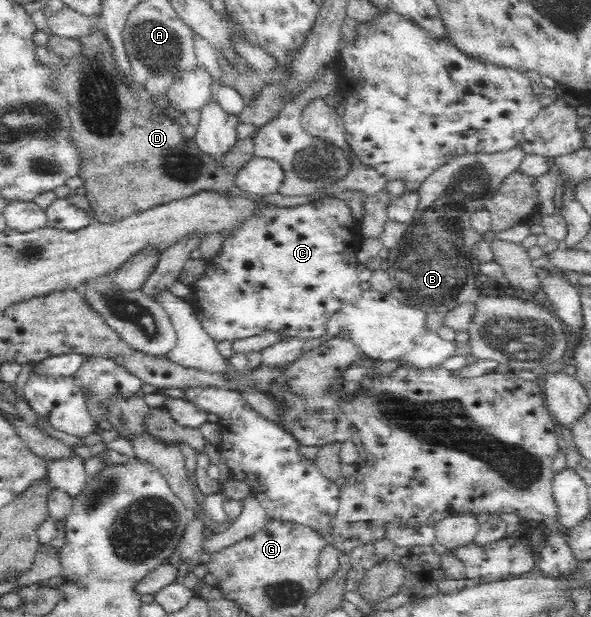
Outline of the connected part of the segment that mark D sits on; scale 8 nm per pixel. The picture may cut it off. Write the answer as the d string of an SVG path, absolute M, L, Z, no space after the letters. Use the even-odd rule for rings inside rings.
M90 25L88 33L74 38L82 45L82 53L72 59L64 58L64 65L60 67L49 67L46 89L60 93L70 105L68 117L72 129L68 143L76 148L76 157L80 160L78 176L86 188L85 197L95 221L118 221L130 213L178 200L178 197L190 197L174 195L180 191L180 183L192 183L192 195L226 193L235 186L240 168L255 156L252 138L237 140L222 157L204 153L194 137L184 137L184 129L176 119L170 119L166 111L156 107L156 97L136 82L134 76L120 72L120 63L112 54L114 48L104 28Z

